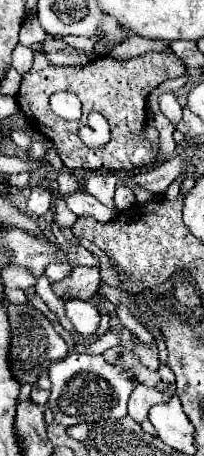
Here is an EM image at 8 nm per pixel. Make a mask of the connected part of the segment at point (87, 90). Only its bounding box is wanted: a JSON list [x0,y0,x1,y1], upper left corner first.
[18,48,186,170]

